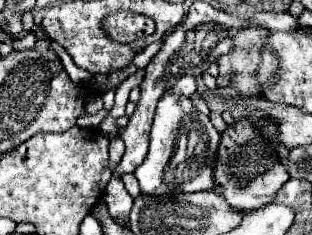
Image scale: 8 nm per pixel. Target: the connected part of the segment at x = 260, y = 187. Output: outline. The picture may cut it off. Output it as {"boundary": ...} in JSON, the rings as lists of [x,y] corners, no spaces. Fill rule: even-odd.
{"boundary":[[[239,119],[235,125],[229,125],[225,133],[221,133],[213,177],[213,191],[219,193],[231,209],[253,211],[275,199],[277,191],[289,181],[289,171],[279,161],[277,151],[273,149],[271,141],[259,131],[259,127],[247,119]]]}

